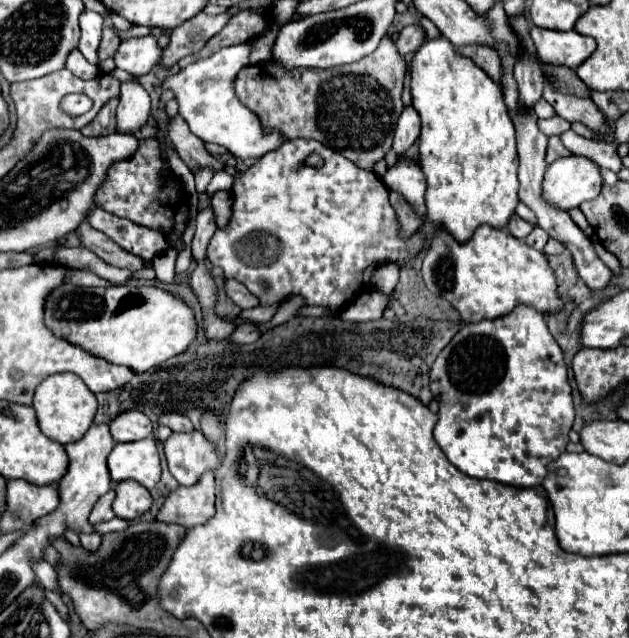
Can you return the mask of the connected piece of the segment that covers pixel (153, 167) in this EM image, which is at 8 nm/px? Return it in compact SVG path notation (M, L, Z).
M156 139L140 141L140 147L132 159L112 165L112 169L108 171L106 183L98 189L98 195L96 195L96 207L104 209L108 213L114 213L118 217L130 219L138 225L160 229L166 233L166 237L170 241L174 241L186 229L188 201L182 197L178 179L172 177L172 179L160 181L162 169L164 167L160 161L158 141Z

